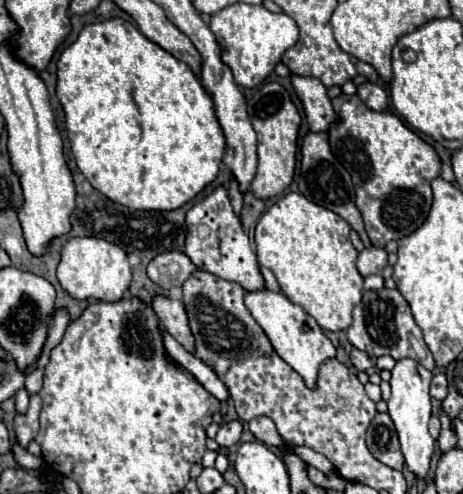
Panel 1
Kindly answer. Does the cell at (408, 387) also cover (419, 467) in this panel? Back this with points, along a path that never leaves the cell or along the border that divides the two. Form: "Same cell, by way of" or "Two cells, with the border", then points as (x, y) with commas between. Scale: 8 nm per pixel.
Same cell, by way of (411, 427)

